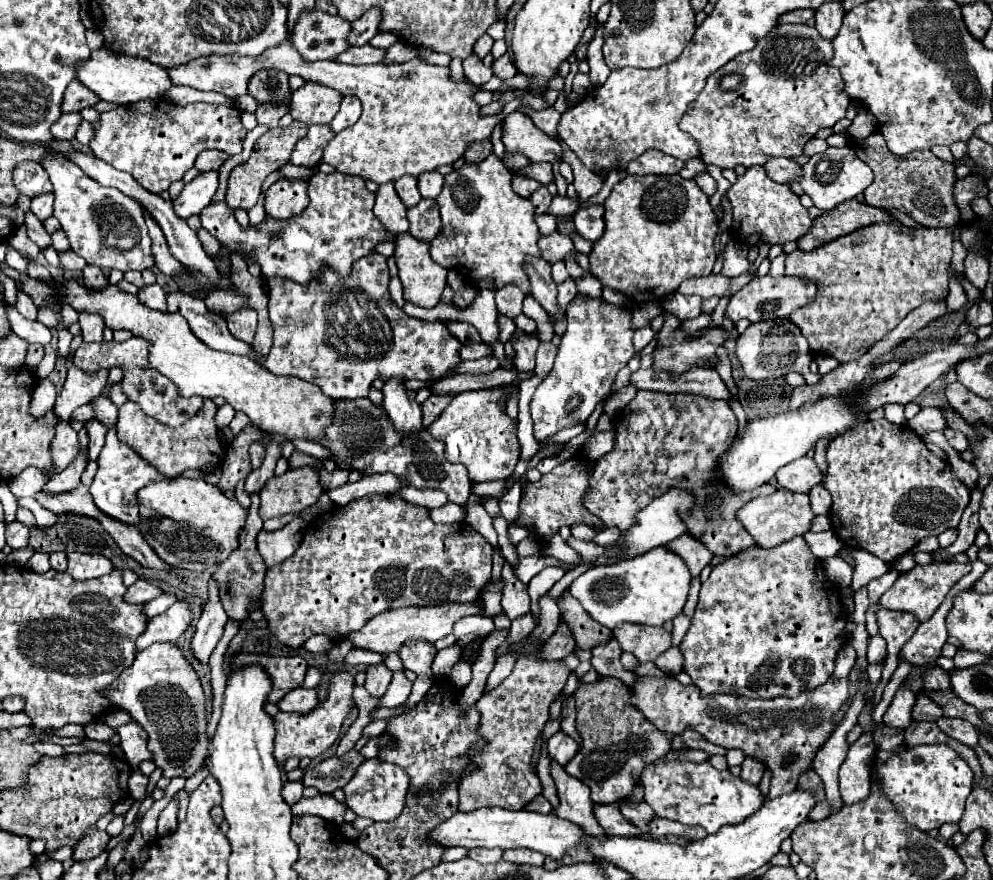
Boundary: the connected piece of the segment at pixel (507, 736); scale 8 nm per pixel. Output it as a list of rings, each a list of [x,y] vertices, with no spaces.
[[[529,637],[513,643],[509,655],[515,657],[511,675],[501,681],[495,689],[483,693],[477,701],[481,711],[479,735],[485,737],[485,747],[481,753],[473,753],[473,771],[459,783],[459,811],[469,813],[481,807],[503,807],[503,809],[523,809],[537,793],[541,793],[541,783],[537,773],[531,771],[531,755],[535,737],[543,731],[547,723],[547,711],[553,699],[563,691],[569,669],[559,661],[541,659],[543,643],[535,645],[533,651],[525,651]]]

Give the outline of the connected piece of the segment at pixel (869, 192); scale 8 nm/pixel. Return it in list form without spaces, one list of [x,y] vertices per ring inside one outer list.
[[[871,133],[865,139],[851,139],[849,147],[865,161],[873,173],[873,183],[865,189],[865,203],[881,209],[897,209],[925,227],[953,227],[959,223],[959,209],[953,201],[955,165],[935,157],[929,149],[909,153],[909,157],[893,157],[881,133]]]

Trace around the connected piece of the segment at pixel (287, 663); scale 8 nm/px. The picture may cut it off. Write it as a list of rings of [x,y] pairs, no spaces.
[[[239,653],[239,655],[235,655],[235,663],[237,663],[237,665],[259,663],[259,665],[265,667],[265,671],[267,671],[267,667],[269,667],[269,677],[273,679],[273,691],[271,691],[271,695],[269,695],[269,701],[271,701],[271,703],[279,703],[285,693],[301,687],[301,685],[303,685],[303,679],[305,679],[305,673],[307,673],[307,663],[305,663],[305,659],[301,659],[299,655],[295,655],[295,657],[273,657],[273,655]]]

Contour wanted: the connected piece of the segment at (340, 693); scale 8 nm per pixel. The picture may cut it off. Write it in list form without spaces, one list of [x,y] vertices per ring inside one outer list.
[[[337,673],[331,679],[331,687],[329,693],[325,697],[325,701],[321,701],[317,705],[317,709],[313,709],[309,715],[297,715],[297,713],[277,713],[275,715],[275,759],[279,763],[283,763],[289,757],[317,757],[321,755],[329,745],[335,743],[335,739],[339,737],[341,725],[345,721],[345,717],[349,715],[351,707],[353,707],[353,677],[349,673]]]

